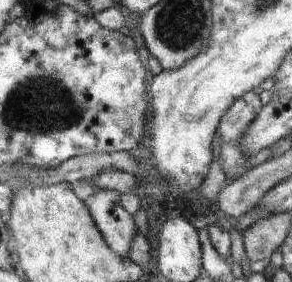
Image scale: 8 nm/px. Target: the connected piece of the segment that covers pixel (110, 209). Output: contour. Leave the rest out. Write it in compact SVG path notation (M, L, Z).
M100 188L100 191L88 197L85 203L91 209L107 244L120 256L128 256L136 225L132 217L122 209L120 199L121 195L115 190Z

